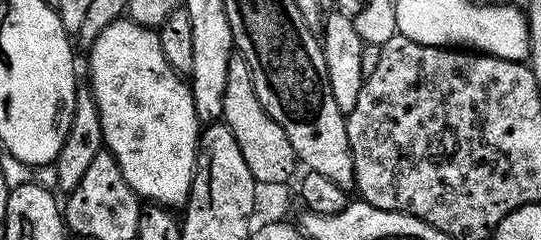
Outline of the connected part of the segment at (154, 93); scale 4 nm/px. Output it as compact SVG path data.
M129 18L112 21L88 49L88 56L88 87L94 95L100 114L105 151L114 155L124 174L124 182L132 186L132 190L139 198L171 210L181 209L190 196L200 135L200 121L189 83L174 72L172 66L168 66L168 58L164 58L164 50L160 50L157 31L140 26Z

